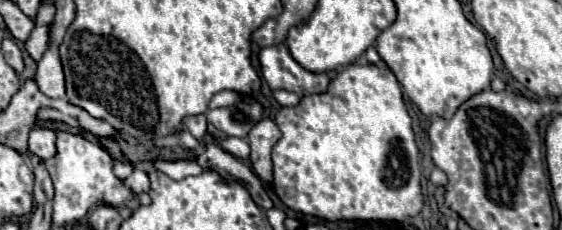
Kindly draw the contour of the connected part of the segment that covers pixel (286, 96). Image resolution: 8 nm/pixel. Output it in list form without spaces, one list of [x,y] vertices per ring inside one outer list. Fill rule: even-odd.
[[[278,89],[278,91],[272,91],[274,99],[280,103],[280,105],[294,105],[298,103],[298,95],[292,93],[292,91],[284,91],[284,89]]]

